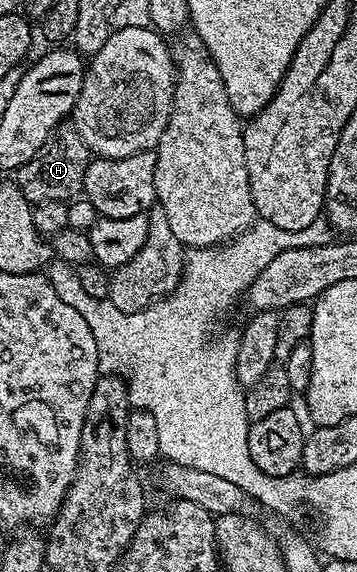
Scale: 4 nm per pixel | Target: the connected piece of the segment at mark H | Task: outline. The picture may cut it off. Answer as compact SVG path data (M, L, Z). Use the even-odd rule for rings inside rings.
M63 123L55 129L52 136L44 143L44 147L40 147L40 151L36 151L36 155L32 155L28 163L18 168L16 184L32 206L45 201L69 202L70 197L76 196L77 193L79 196L83 192L84 175L91 160L90 148L84 143L77 129L73 124Z

